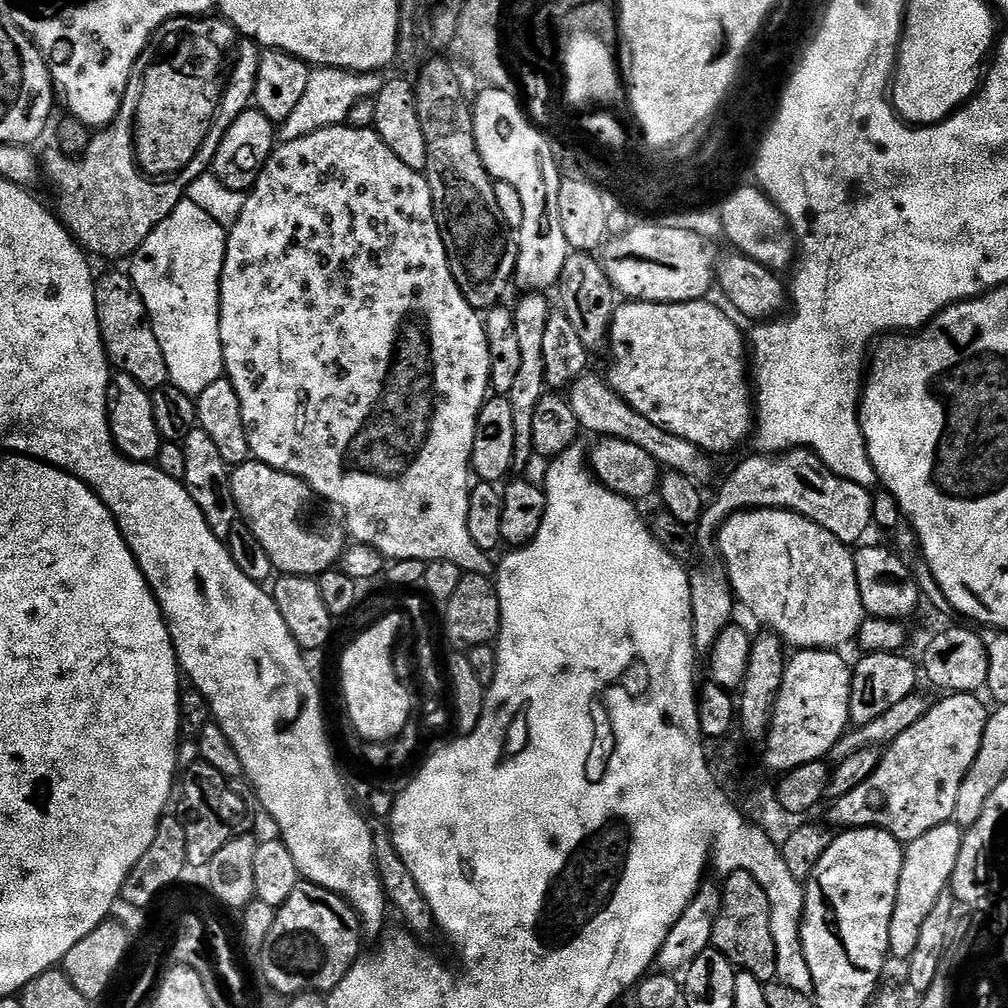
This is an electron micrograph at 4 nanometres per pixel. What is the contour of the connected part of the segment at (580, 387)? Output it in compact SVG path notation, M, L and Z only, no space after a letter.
M592 372L582 374L577 378L576 384L569 387L568 399L583 431L590 431L596 434L595 436L620 438L644 448L663 465L668 464L669 469L687 476L695 483L702 484L711 480L715 459L705 449L650 422L622 399L605 377L599 377Z

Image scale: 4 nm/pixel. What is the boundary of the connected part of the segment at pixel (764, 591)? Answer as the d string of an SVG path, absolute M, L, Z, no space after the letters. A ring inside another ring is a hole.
M750 508L747 511L733 512L718 533L718 550L724 554L722 560L727 565L729 582L732 583L737 601L745 600L758 612L771 600L776 602L780 598L780 623L775 631L791 647L793 644L793 649L836 650L841 647L839 644L857 639L866 613L858 586L853 549L818 522L787 508Z

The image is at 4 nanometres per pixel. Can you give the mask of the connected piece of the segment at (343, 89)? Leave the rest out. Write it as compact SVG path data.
M342 68L317 69L295 110L279 127L278 136L283 143L296 141L298 138L309 136L320 129L343 125L355 108L364 98L375 97L384 86L385 77L379 73L358 73L346 71Z

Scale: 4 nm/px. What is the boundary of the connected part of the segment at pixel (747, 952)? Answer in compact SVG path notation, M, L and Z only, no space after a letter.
M736 870L725 884L722 884L723 900L717 914L716 925L713 926L712 944L725 952L741 969L761 976L768 982L777 975L776 956L768 956L768 904L764 902L763 885L752 872Z

